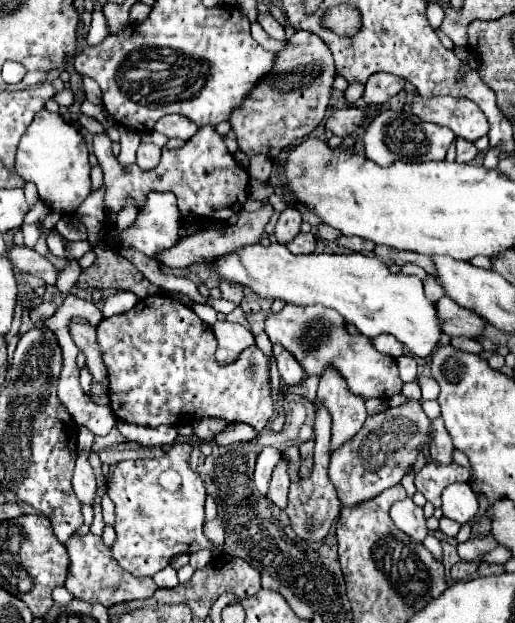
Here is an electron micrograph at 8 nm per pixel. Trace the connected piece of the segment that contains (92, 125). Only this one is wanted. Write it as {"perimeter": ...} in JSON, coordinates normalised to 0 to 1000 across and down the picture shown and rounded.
{"perimeter":[[[153,183],[153,189],[150,189],[150,196],[165,205],[165,209],[173,209],[177,215],[192,215],[192,212],[204,212],[200,209],[200,202],[184,193],[184,189],[177,189],[177,186],[165,186],[165,183]]]}

